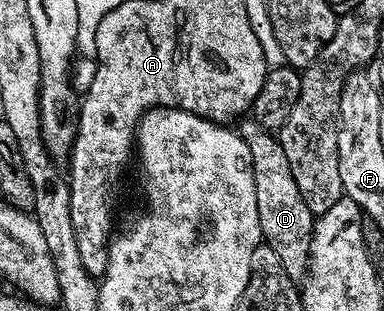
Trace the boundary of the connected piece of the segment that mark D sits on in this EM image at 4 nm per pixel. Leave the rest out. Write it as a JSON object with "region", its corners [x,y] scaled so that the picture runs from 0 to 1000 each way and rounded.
{"region":[[[706,428],[667,431],[651,437],[648,457],[682,778],[695,794],[706,791],[708,814],[737,842],[732,871],[740,887],[779,884],[797,842],[799,756],[807,756],[820,733],[823,695],[786,640],[784,608],[773,608],[773,582],[763,582],[753,518],[742,518],[742,492],[732,479],[724,444]]]}

